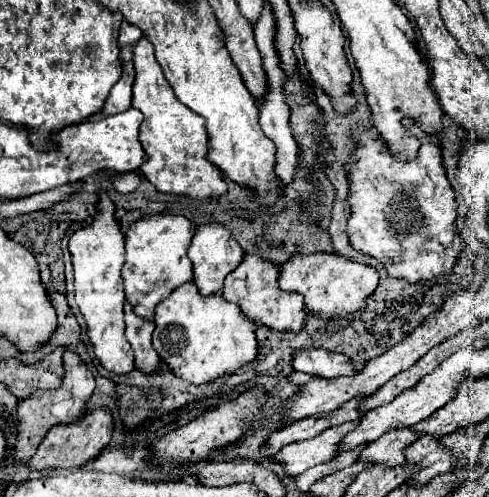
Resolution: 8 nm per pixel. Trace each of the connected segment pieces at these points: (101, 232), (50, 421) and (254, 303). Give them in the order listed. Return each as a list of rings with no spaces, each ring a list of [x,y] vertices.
[[[101,193],[101,201],[97,205],[93,223],[71,235],[69,253],[75,271],[75,301],[79,305],[79,311],[83,313],[87,335],[95,349],[95,357],[107,371],[115,375],[127,375],[135,369],[135,365],[133,365],[133,349],[123,335],[125,293],[123,293],[121,267],[125,263],[123,261],[125,243],[123,243],[121,225],[113,213],[115,213],[113,203],[105,193]]]
[[[71,351],[63,353],[63,383],[57,391],[35,391],[29,399],[21,401],[17,407],[17,441],[15,441],[15,459],[23,465],[29,463],[33,453],[37,451],[39,443],[47,435],[47,431],[53,425],[69,425],[79,421],[83,415],[83,407],[89,401],[93,389],[95,389],[95,379],[91,371],[85,367],[85,363]]]
[[[245,255],[241,265],[225,277],[223,299],[239,305],[241,313],[255,325],[265,325],[271,331],[299,333],[305,327],[305,317],[307,317],[305,305],[301,301],[301,295],[281,291],[277,285],[277,277],[279,277],[279,269],[273,263],[255,255]]]

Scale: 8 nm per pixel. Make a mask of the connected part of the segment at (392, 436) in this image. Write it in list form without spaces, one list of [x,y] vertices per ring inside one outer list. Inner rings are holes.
[[[393,429],[379,437],[377,441],[369,443],[357,461],[365,461],[369,465],[385,465],[385,467],[397,467],[405,461],[403,449],[411,445],[415,435],[409,429]]]

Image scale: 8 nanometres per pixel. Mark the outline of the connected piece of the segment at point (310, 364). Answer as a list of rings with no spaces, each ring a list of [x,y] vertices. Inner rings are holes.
[[[311,349],[311,351],[297,353],[293,357],[293,369],[307,375],[315,375],[315,377],[325,377],[325,379],[355,373],[349,357],[341,353],[325,351],[325,349]]]

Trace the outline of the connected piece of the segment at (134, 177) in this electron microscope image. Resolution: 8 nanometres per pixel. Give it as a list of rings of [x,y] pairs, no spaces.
[[[125,173],[125,175],[113,175],[113,187],[117,193],[127,195],[133,193],[139,187],[141,177],[137,173]]]

